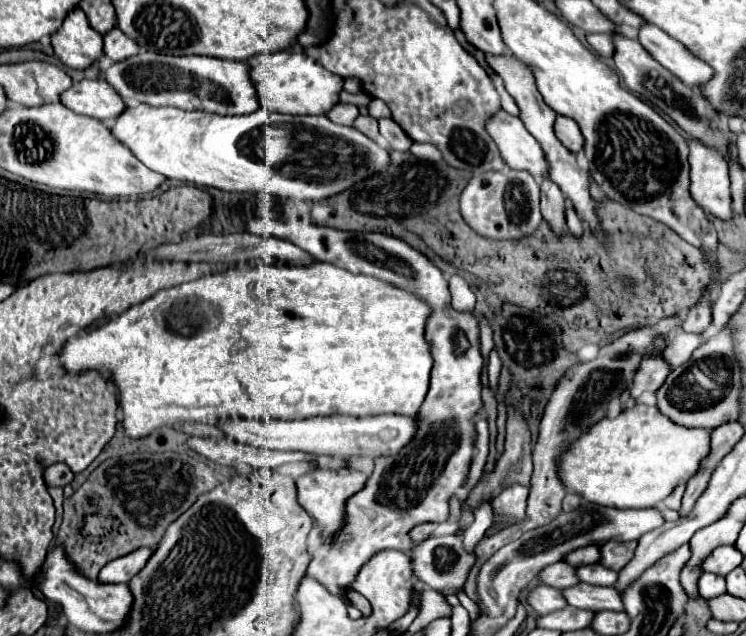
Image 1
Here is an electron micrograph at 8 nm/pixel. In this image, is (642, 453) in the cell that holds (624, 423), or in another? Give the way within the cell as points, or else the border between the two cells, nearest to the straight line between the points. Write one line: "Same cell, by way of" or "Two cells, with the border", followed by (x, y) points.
Same cell, by way of (626, 454)

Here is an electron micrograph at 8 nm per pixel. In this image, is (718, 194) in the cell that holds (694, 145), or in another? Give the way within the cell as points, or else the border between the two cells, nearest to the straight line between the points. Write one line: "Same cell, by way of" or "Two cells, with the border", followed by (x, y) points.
Same cell, by way of (704, 182)

